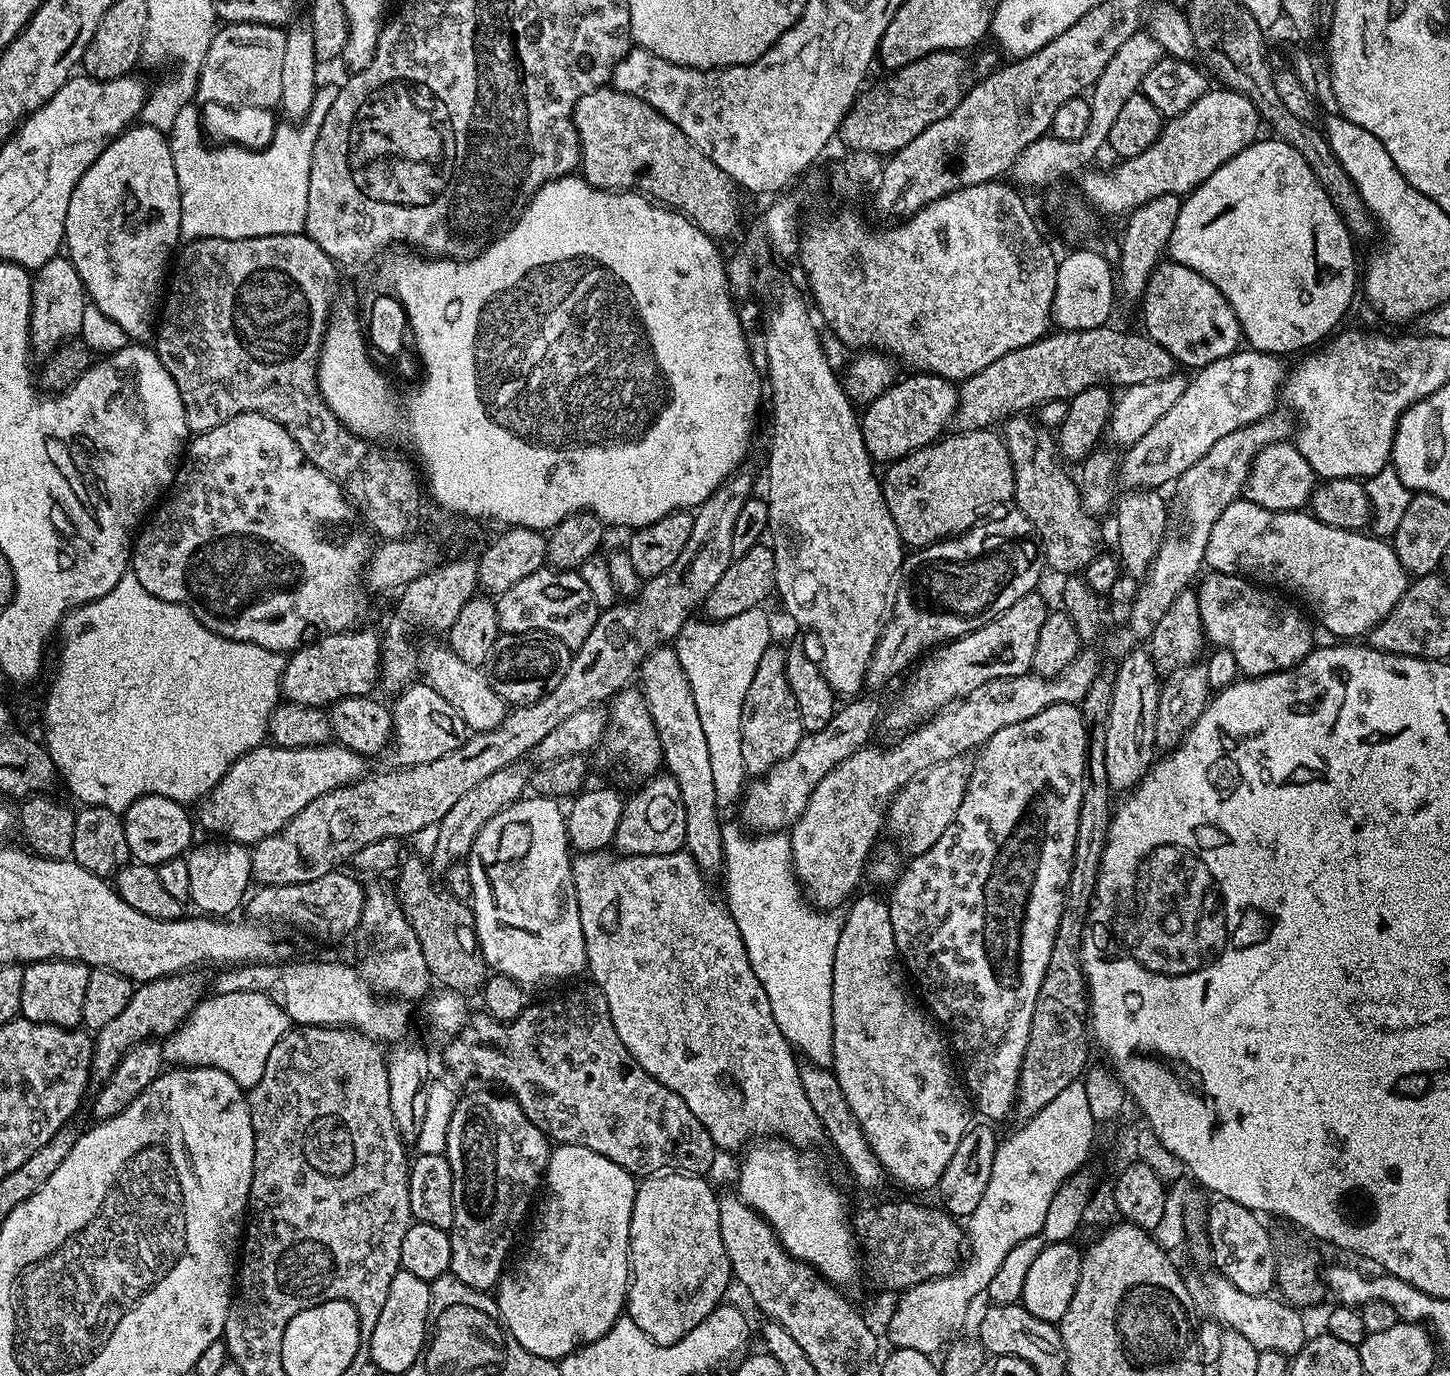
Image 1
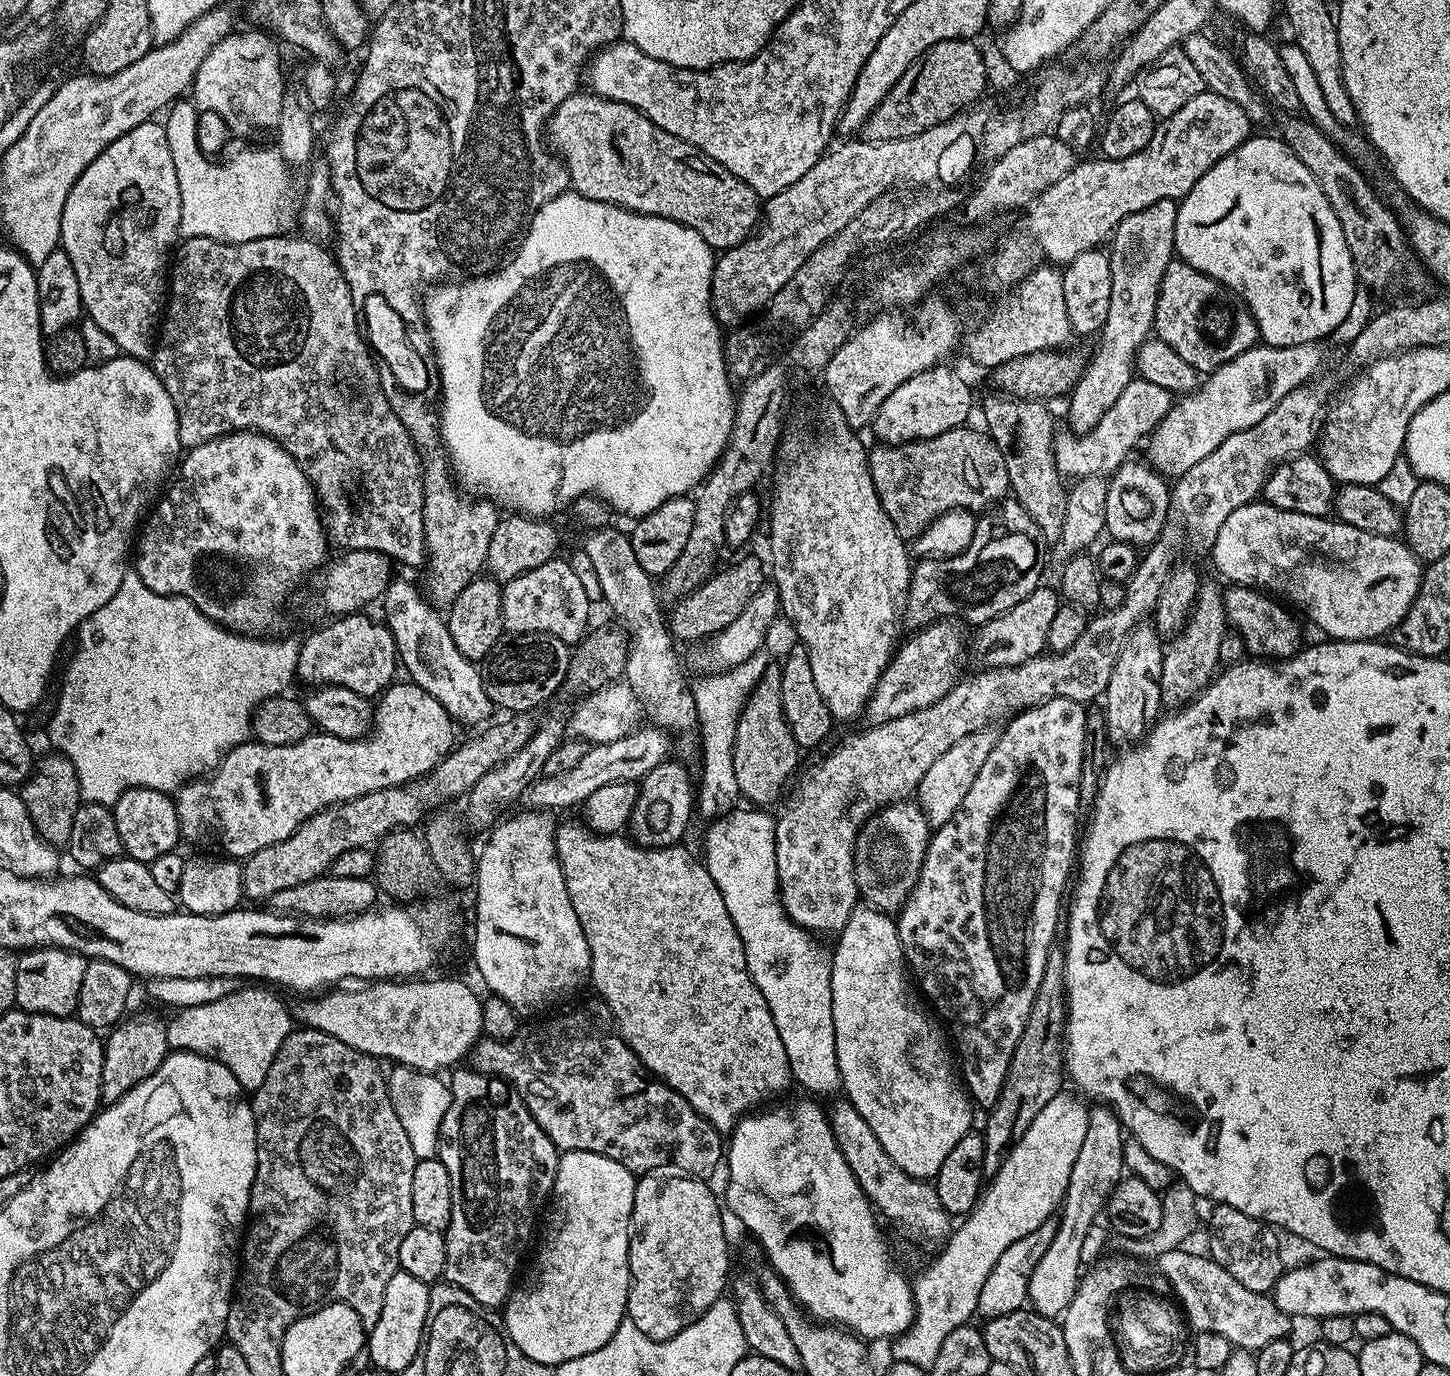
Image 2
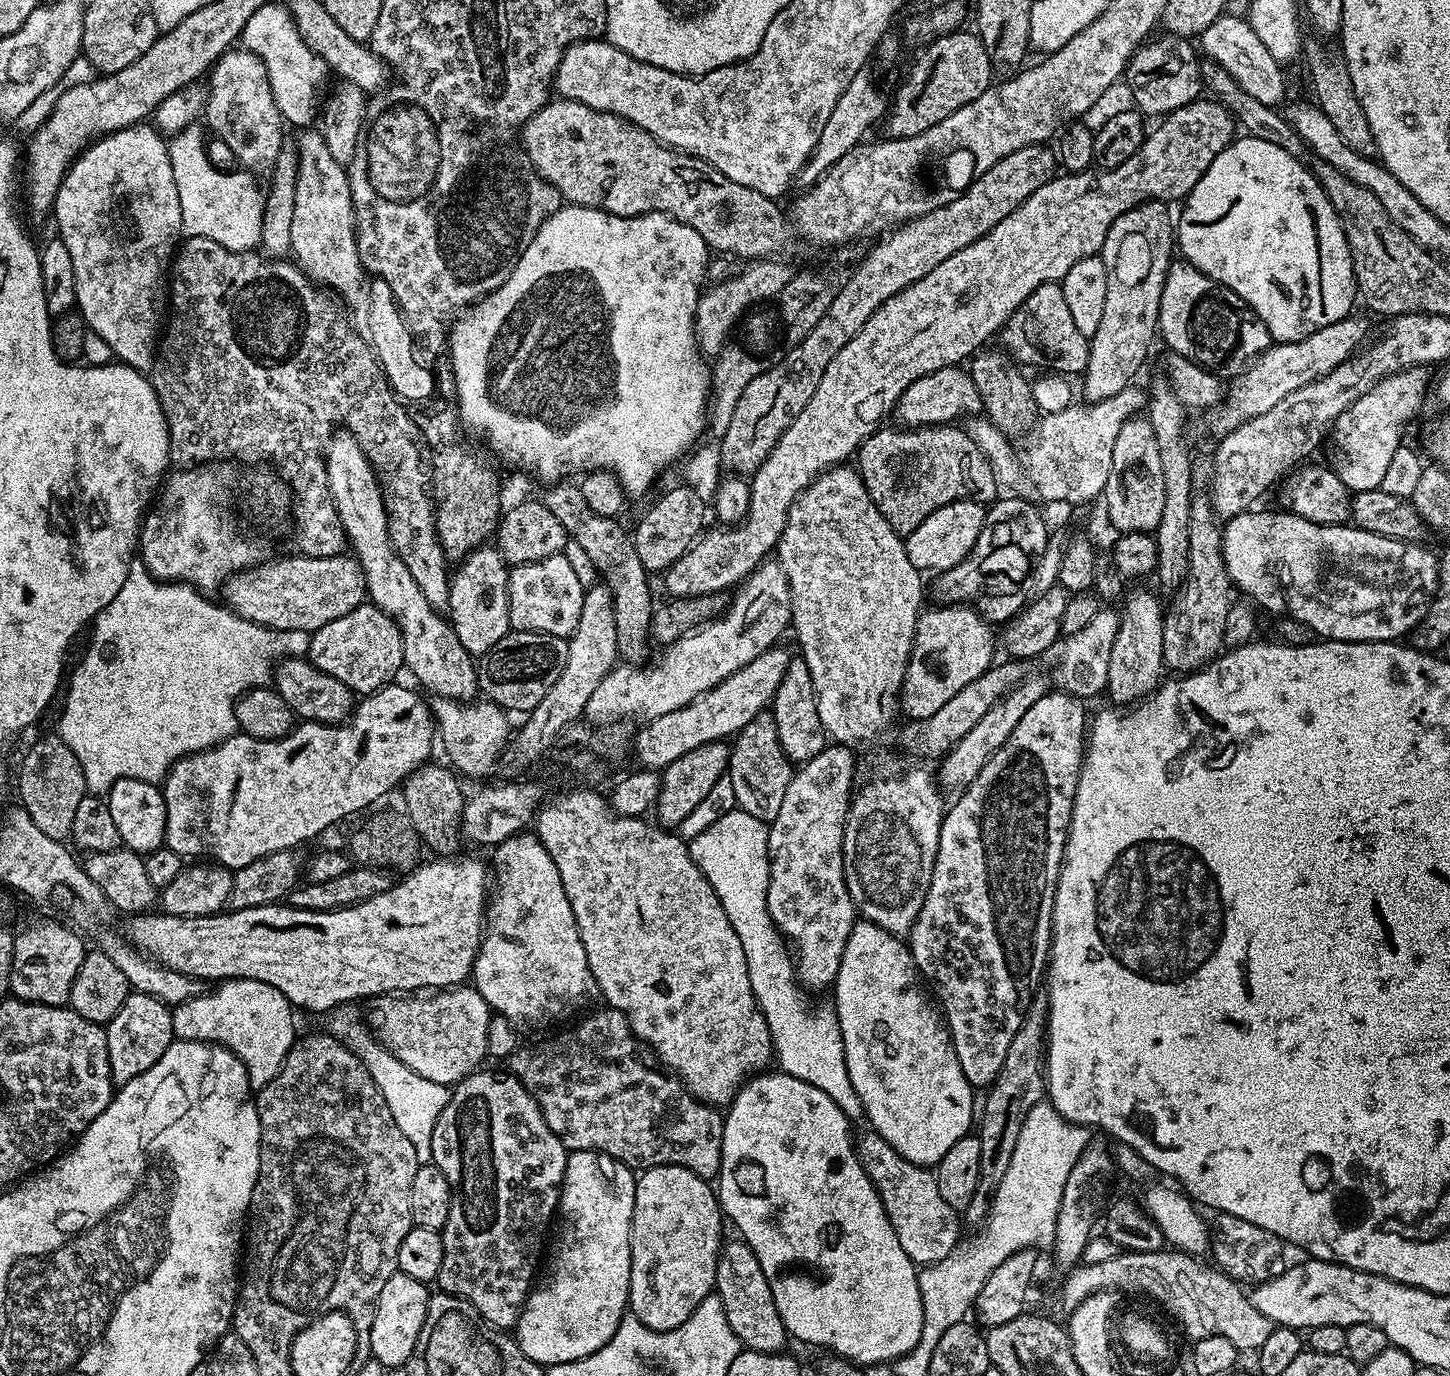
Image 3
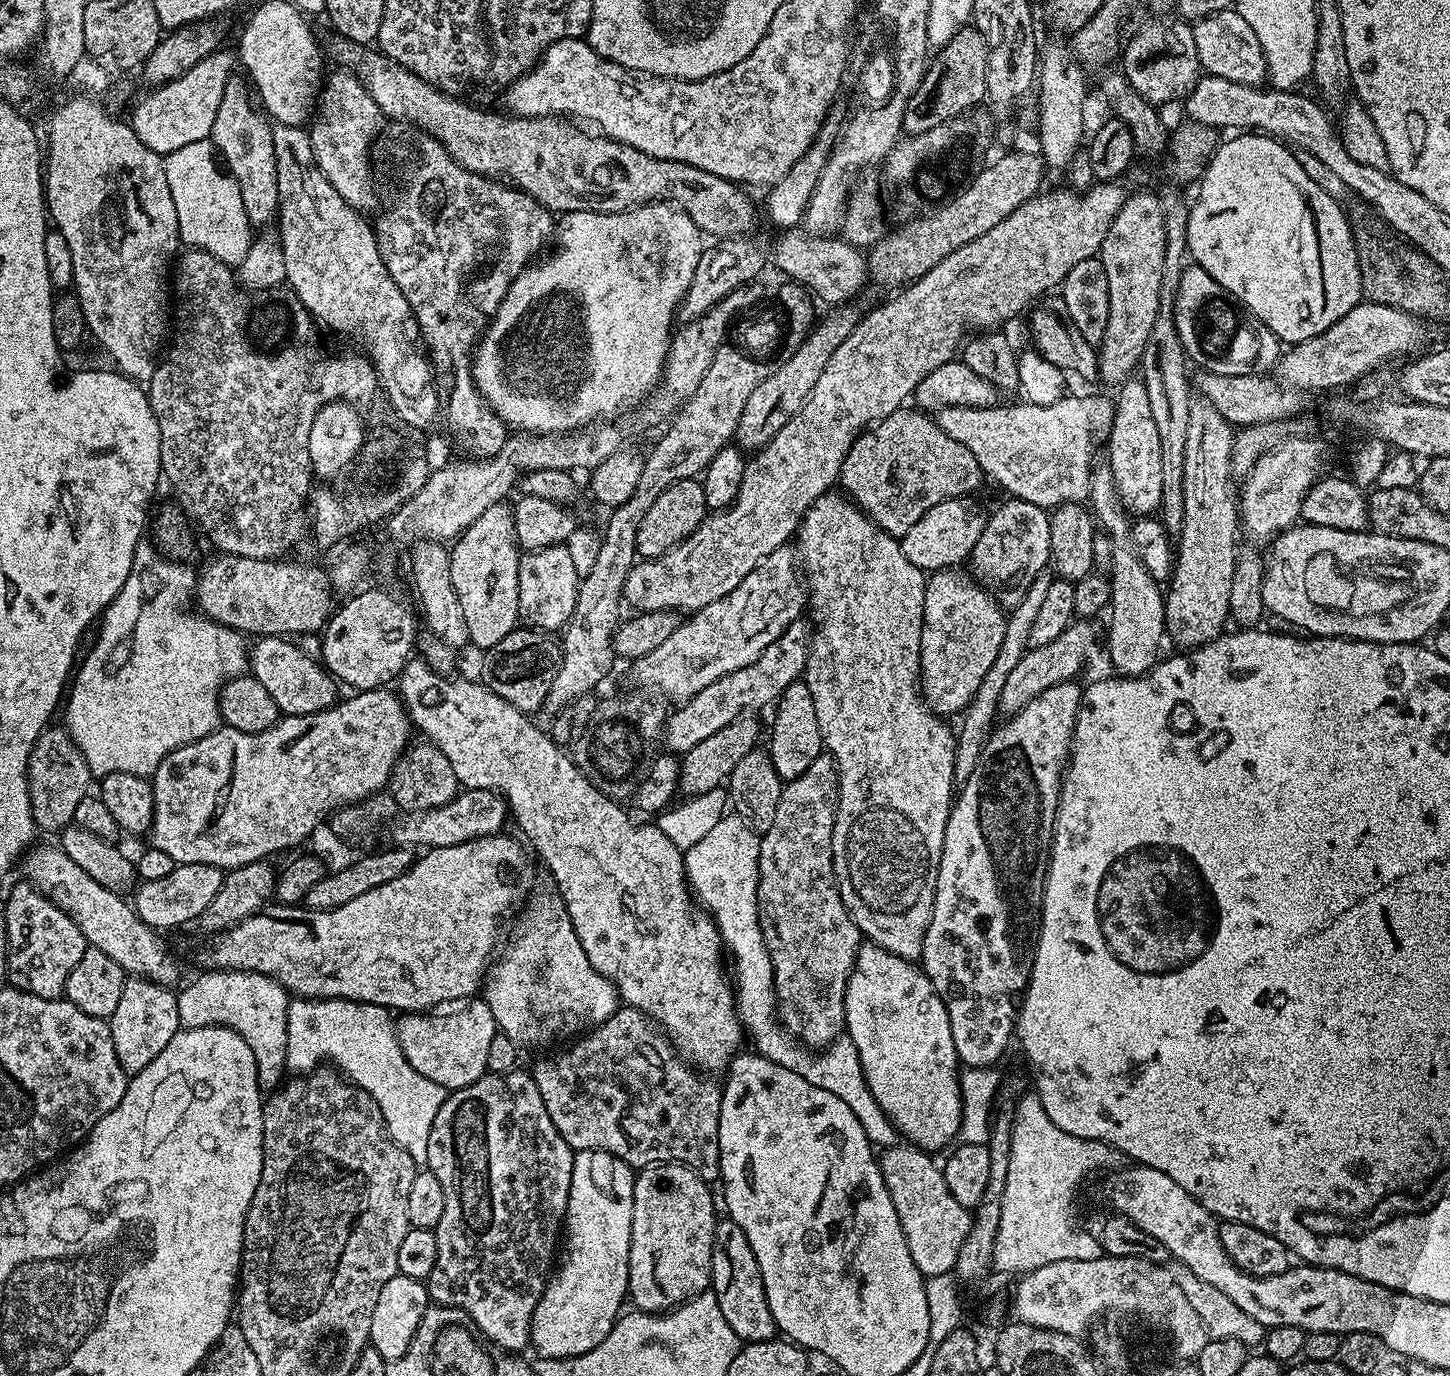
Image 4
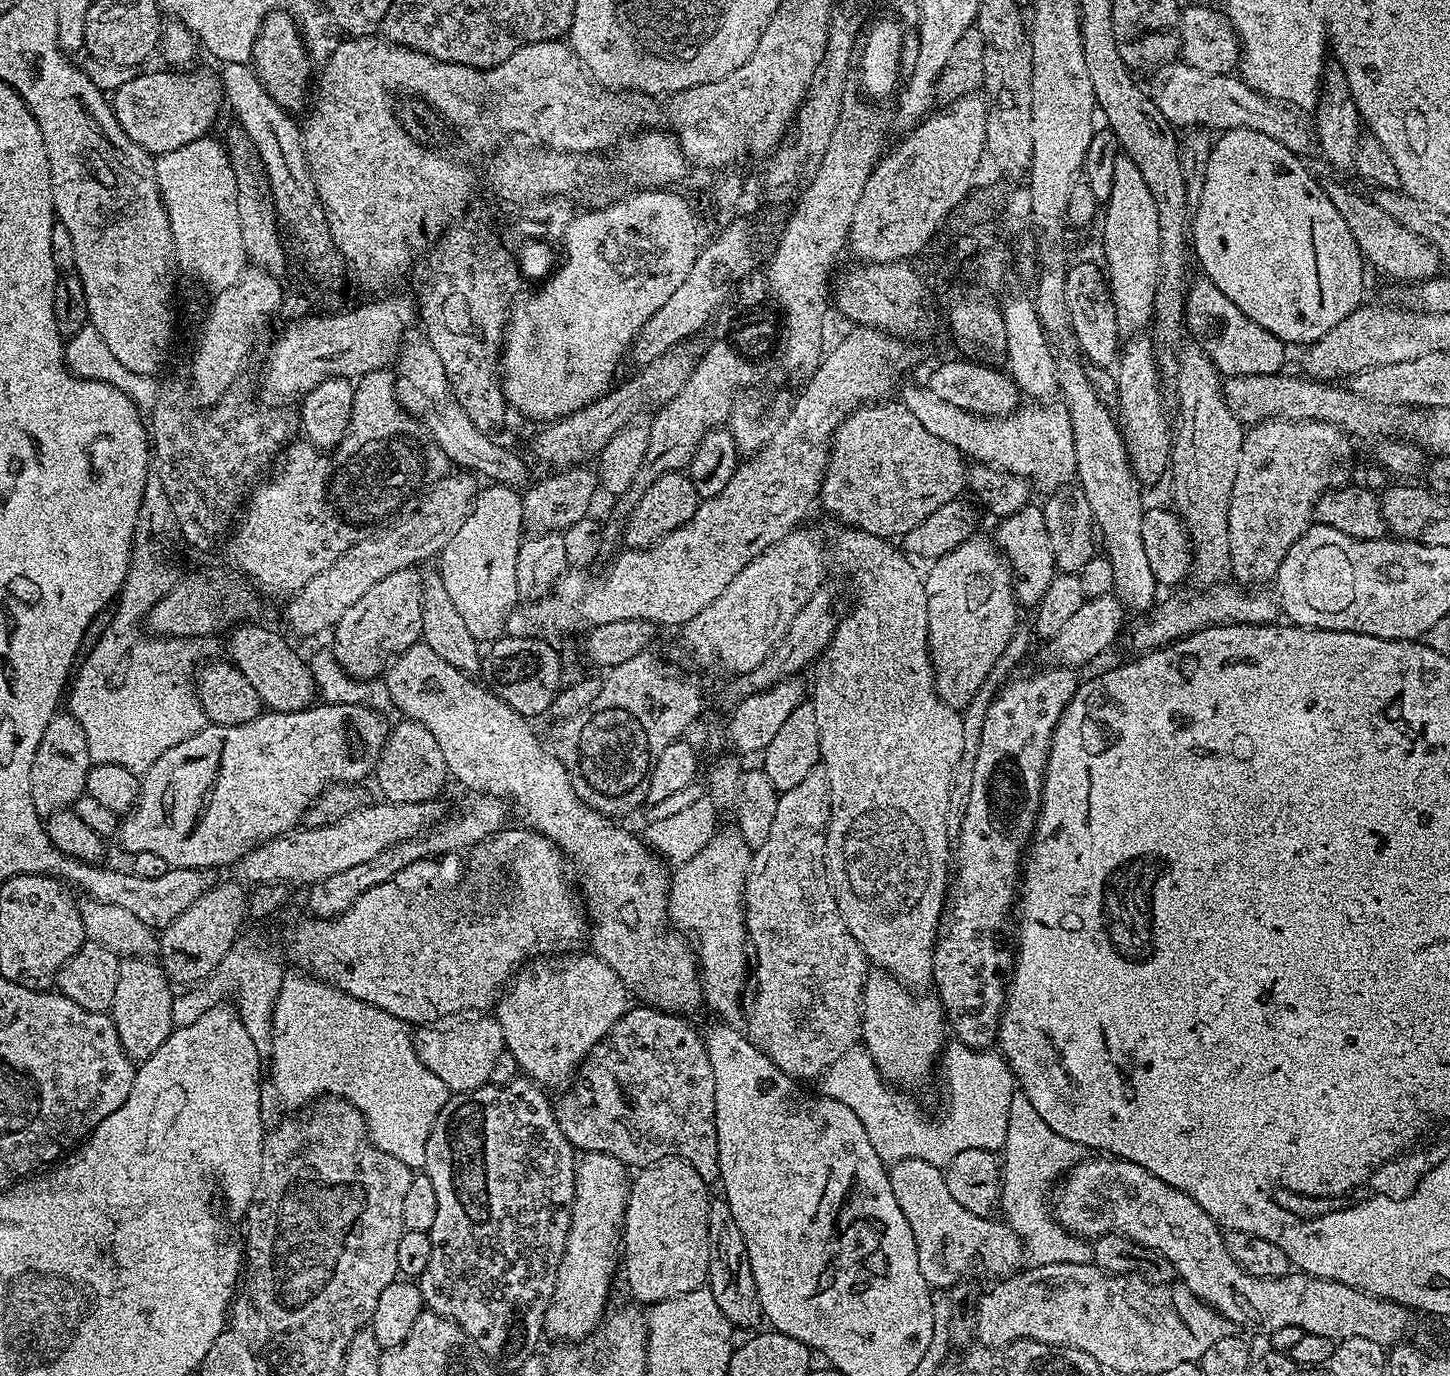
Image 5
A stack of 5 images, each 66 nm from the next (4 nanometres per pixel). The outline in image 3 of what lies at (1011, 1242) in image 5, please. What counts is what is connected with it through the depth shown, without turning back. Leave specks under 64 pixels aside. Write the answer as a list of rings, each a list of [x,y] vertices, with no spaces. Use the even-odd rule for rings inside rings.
[[[865,1130],[861,1136],[859,1133],[854,1147],[862,1162],[862,1170],[866,1170],[870,1182],[874,1182],[874,1190],[878,1190],[878,1198],[882,1198],[890,1226],[894,1226],[894,1234],[898,1234],[898,1242],[902,1242],[902,1250],[906,1250],[917,1266],[942,1262],[942,1258],[946,1258],[946,1254],[950,1254],[950,1250],[954,1250],[962,1239],[962,1220],[957,1209],[942,1198],[935,1171],[902,1158],[890,1142],[871,1130]]]

